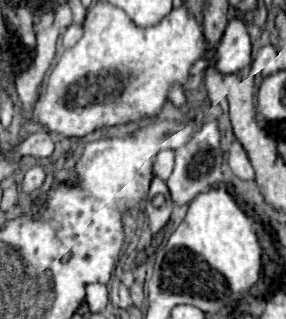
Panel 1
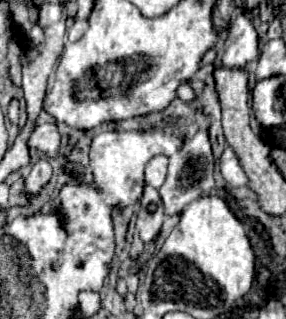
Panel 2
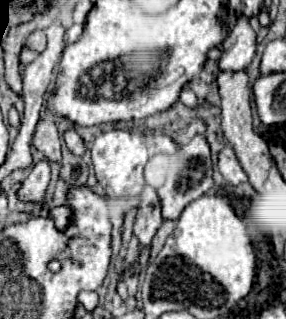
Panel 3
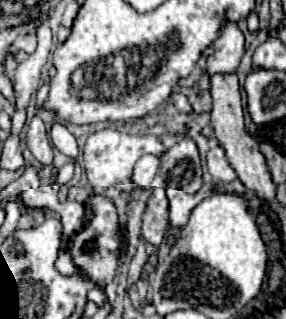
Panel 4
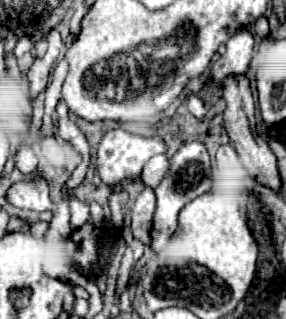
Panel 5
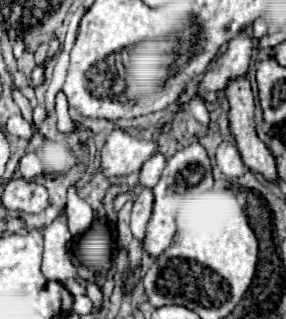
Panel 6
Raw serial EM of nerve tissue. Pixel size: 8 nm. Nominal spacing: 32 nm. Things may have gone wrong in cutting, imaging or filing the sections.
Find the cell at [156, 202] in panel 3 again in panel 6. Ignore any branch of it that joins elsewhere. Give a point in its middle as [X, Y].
[142, 211]

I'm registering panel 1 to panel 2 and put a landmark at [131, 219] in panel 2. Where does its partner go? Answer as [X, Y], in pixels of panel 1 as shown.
[138, 212]

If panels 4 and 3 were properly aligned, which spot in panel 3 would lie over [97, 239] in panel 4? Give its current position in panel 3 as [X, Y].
[87, 239]

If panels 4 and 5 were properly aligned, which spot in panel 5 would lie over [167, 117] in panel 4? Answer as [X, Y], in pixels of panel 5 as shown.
[177, 117]

